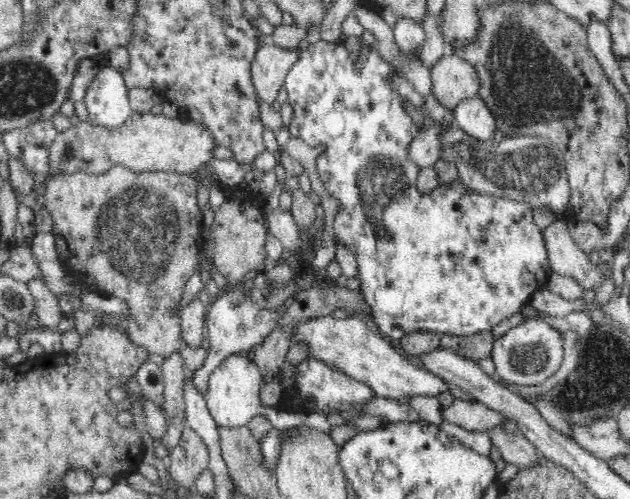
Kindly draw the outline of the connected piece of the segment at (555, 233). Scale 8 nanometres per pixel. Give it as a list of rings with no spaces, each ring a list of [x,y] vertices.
[[[557,219],[544,228],[542,236],[552,272],[571,276],[583,290],[598,290],[602,284],[601,273],[596,271],[588,254],[576,245],[567,222]]]

